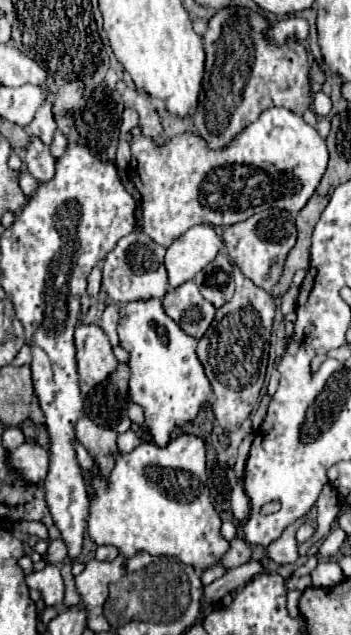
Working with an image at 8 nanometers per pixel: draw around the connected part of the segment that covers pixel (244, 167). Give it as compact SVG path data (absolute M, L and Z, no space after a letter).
M268 108L258 120L248 124L226 148L212 150L206 140L198 136L192 119L190 132L178 134L164 144L156 144L154 140L142 136L140 128L132 128L132 162L130 162L130 178L142 194L142 216L144 216L144 234L148 234L154 242L168 248L180 234L184 234L194 224L212 224L212 226L232 226L236 222L246 220L246 216L254 216L268 208L282 208L292 214L298 214L316 186L328 164L326 140L320 138L314 126L306 124L300 114L294 114L288 108Z

